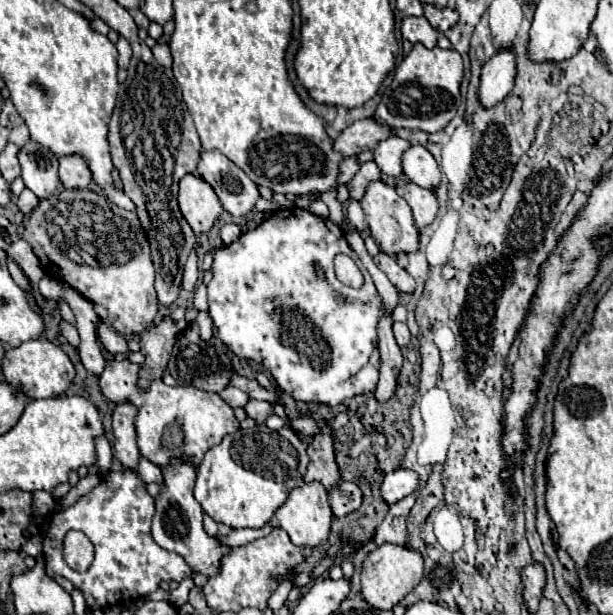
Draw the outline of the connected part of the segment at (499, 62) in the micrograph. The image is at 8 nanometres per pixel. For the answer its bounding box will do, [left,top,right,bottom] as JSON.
[477,51,515,109]

